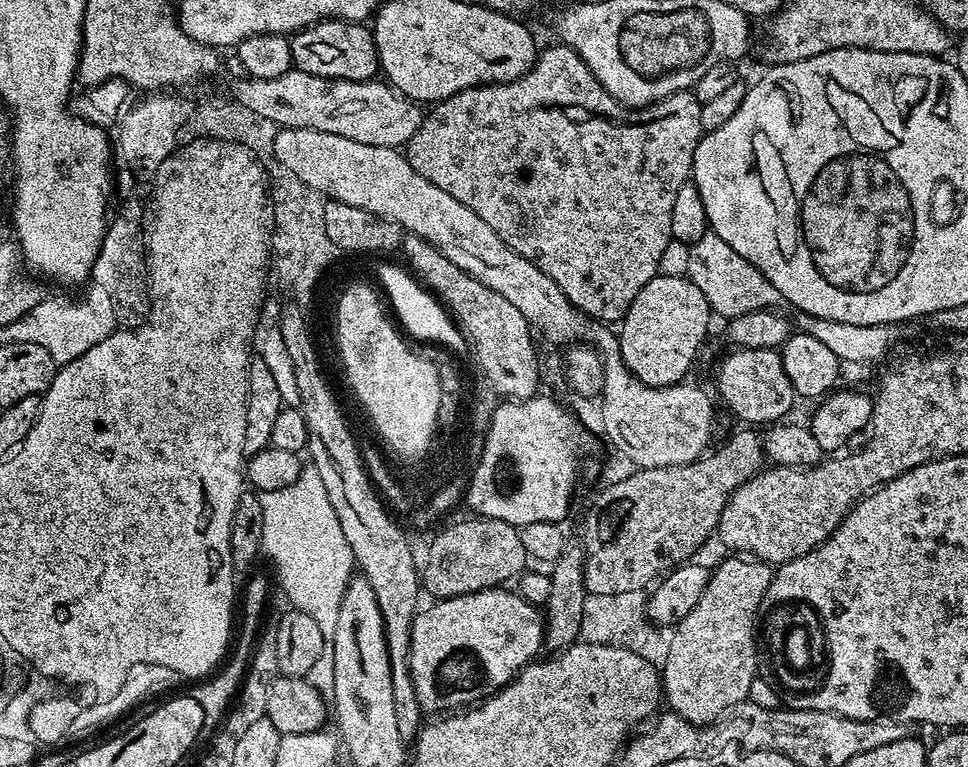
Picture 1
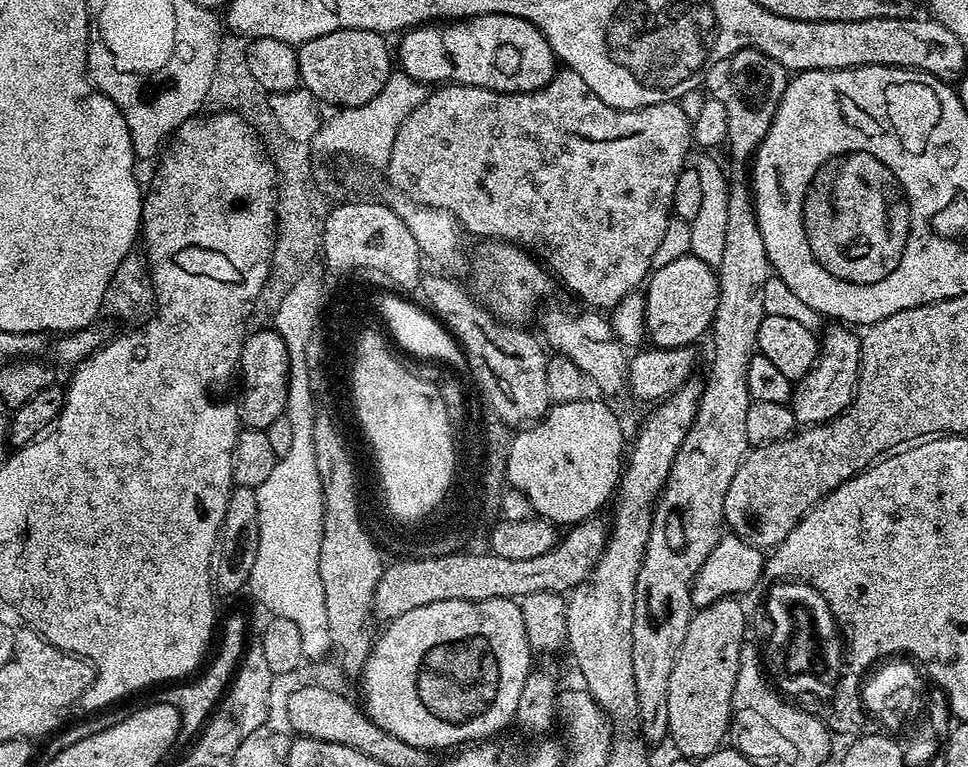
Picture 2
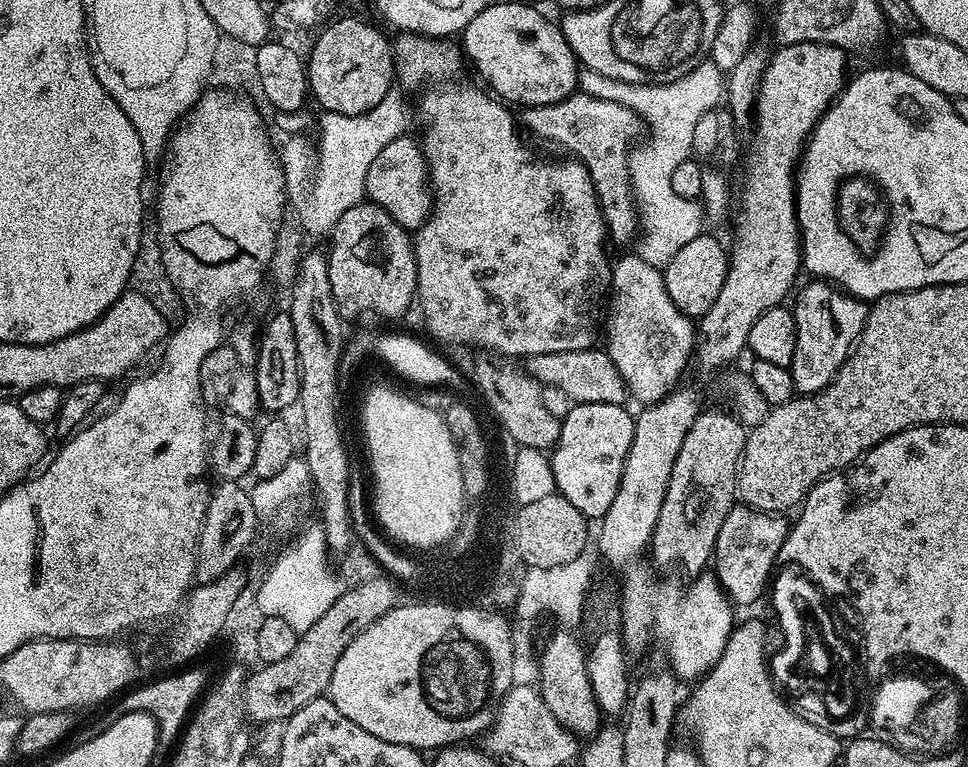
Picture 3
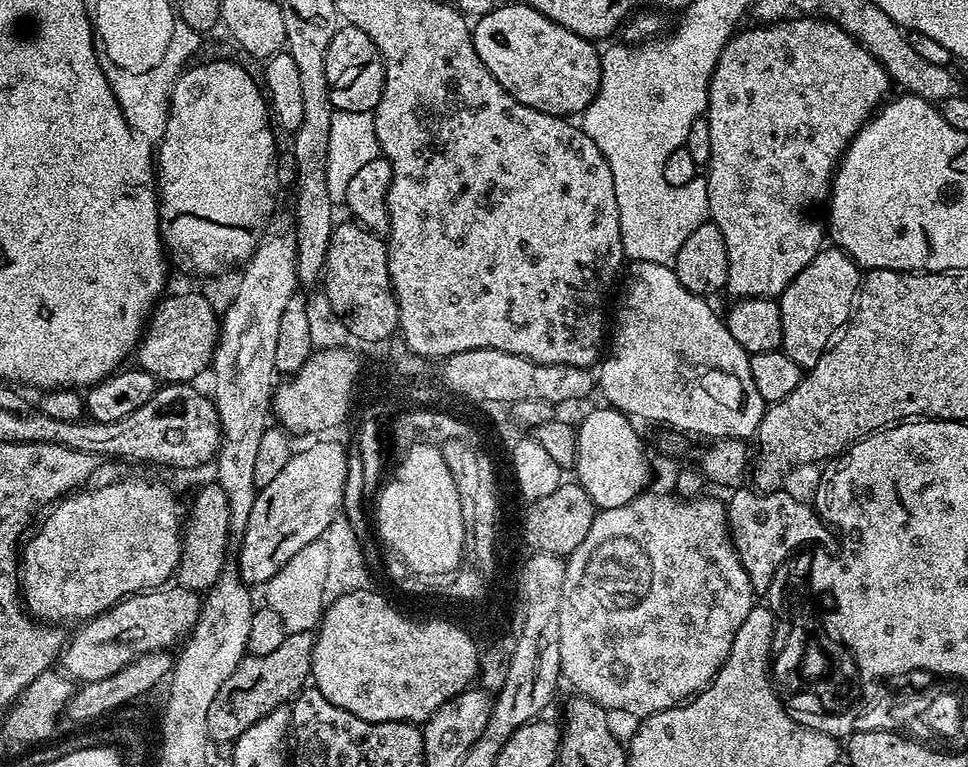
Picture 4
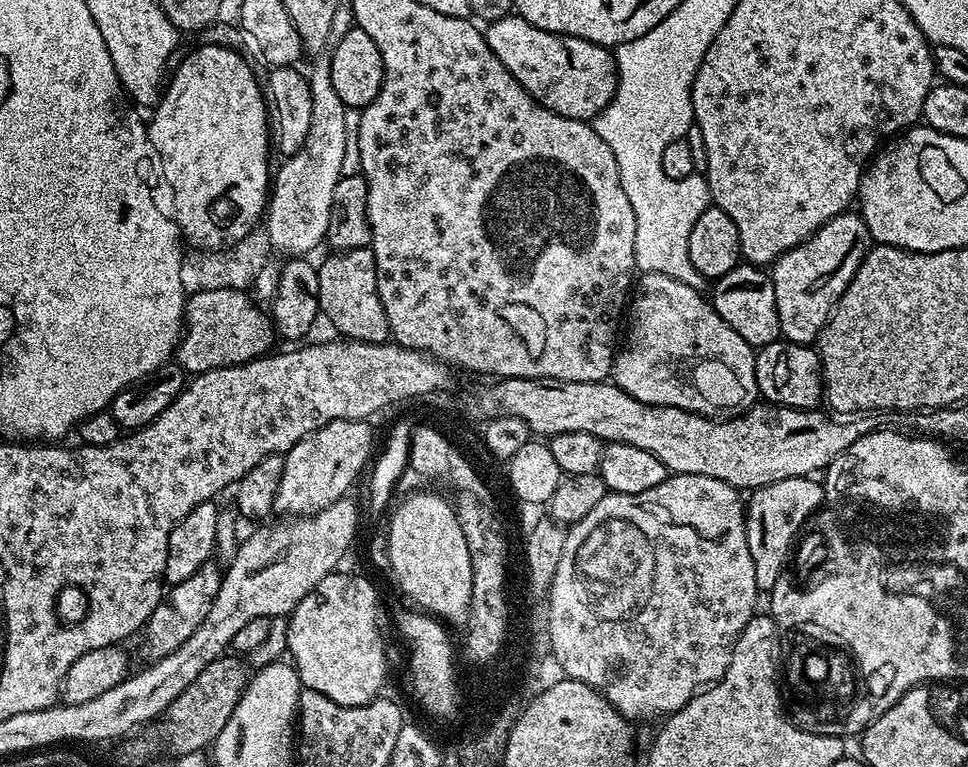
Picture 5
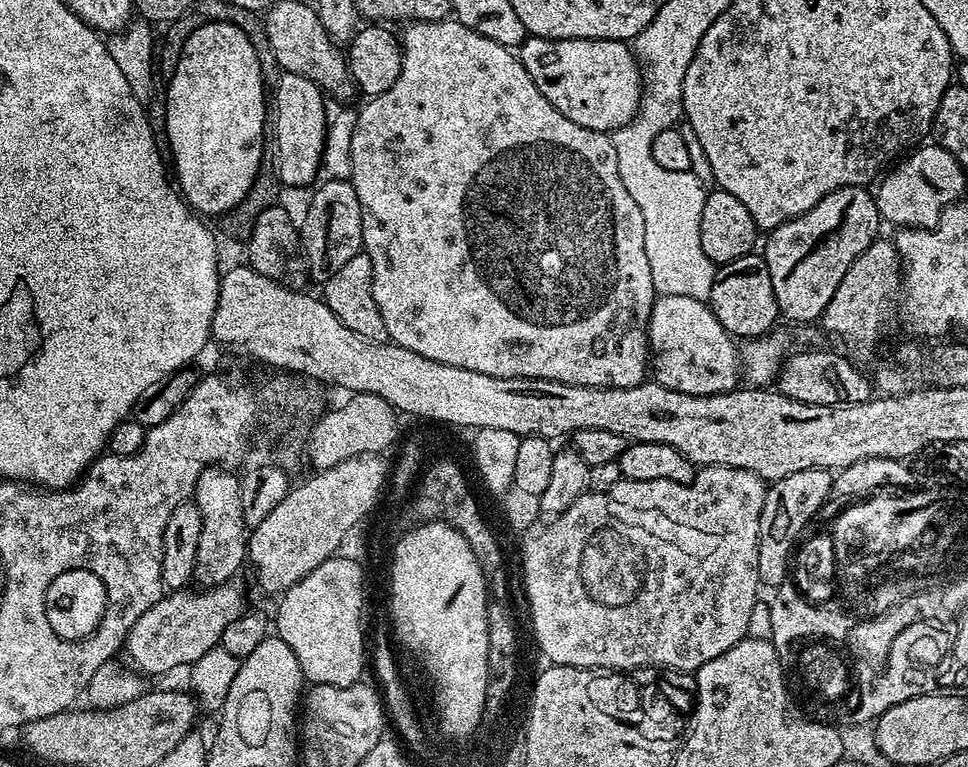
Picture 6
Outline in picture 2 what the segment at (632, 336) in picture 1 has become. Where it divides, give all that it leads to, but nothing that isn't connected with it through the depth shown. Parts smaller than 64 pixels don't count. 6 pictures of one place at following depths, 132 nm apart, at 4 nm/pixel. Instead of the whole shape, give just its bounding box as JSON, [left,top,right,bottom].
[644,254,720,348]

